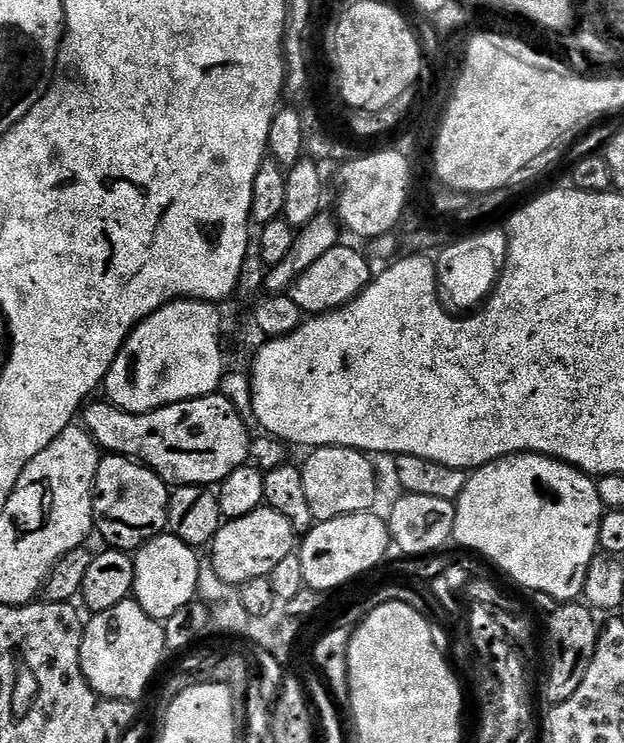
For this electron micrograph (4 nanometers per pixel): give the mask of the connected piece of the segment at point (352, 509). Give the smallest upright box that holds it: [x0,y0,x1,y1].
[299,448,376,521]

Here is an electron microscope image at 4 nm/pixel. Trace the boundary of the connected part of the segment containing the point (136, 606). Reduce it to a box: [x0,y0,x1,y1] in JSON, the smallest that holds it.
[80,598,166,701]

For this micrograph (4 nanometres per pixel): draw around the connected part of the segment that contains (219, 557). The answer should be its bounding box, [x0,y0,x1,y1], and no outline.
[210,506,298,586]

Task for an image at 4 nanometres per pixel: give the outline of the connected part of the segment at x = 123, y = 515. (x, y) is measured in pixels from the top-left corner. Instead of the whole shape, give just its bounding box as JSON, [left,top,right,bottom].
[92,455,169,554]

